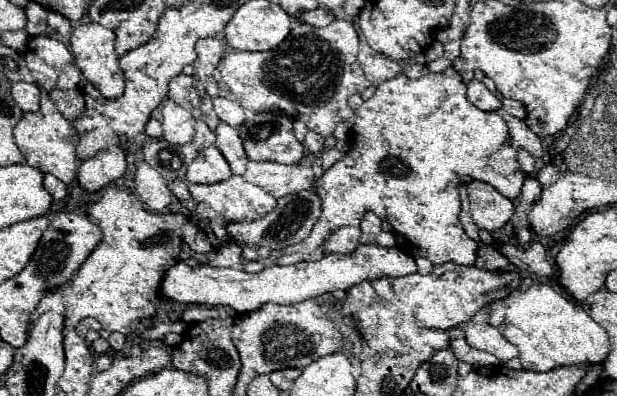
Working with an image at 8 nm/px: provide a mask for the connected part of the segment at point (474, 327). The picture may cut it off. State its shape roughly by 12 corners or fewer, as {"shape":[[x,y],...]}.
{"shape":[[468,323],[464,339],[474,349],[488,351],[500,361],[518,349],[488,323]]}

